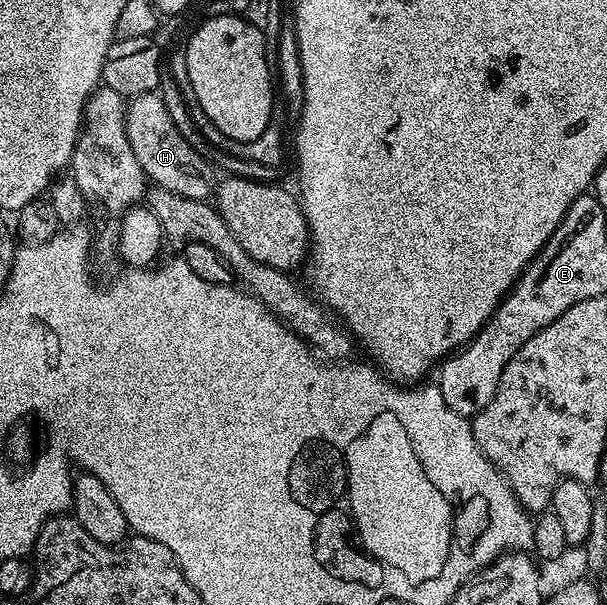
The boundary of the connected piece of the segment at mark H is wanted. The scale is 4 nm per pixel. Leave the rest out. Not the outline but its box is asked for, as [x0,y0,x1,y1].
[123,92,213,201]

